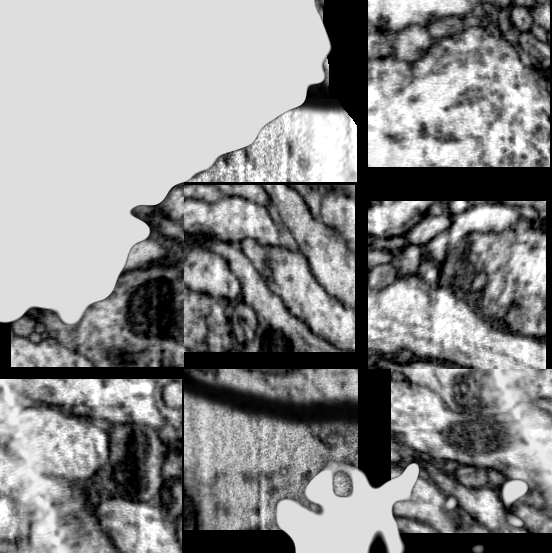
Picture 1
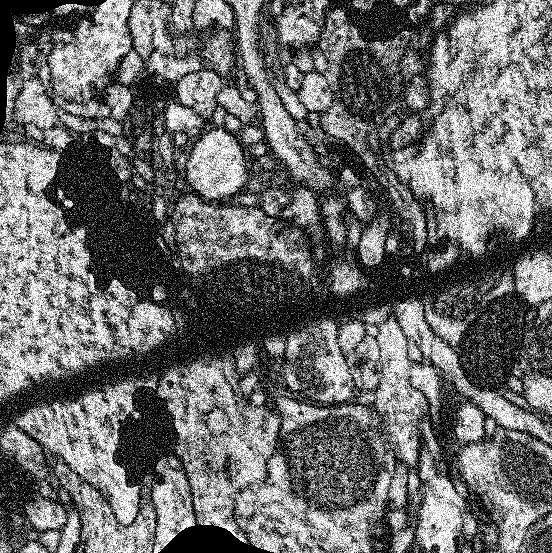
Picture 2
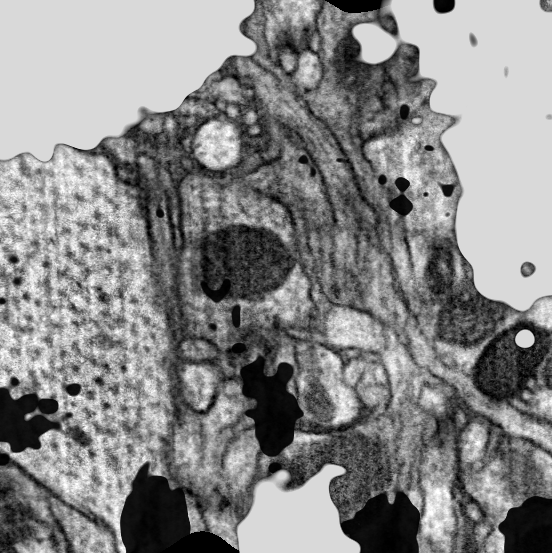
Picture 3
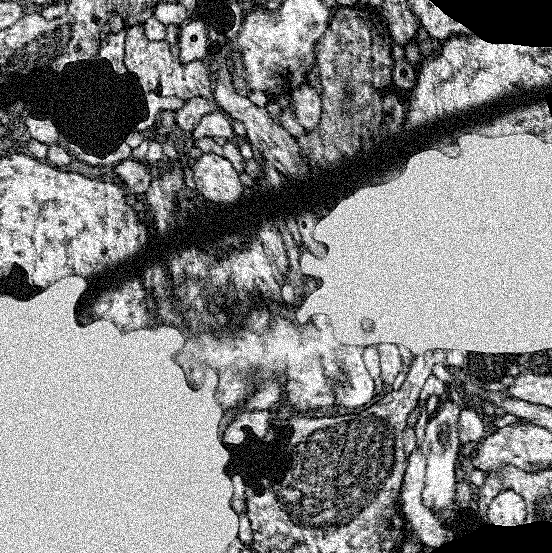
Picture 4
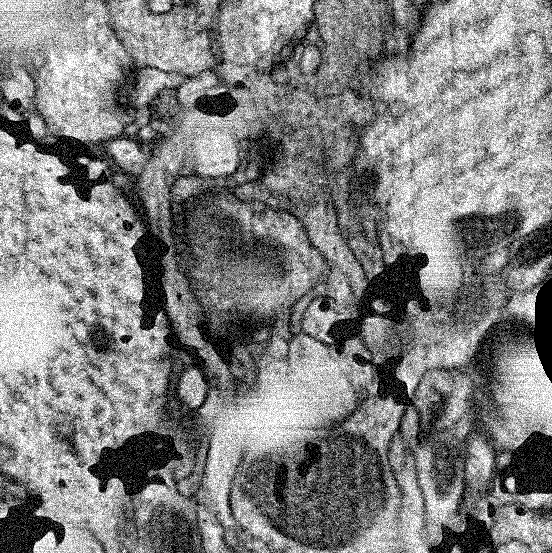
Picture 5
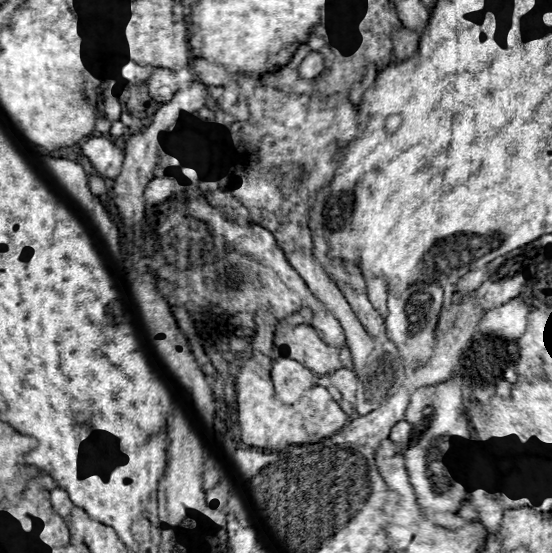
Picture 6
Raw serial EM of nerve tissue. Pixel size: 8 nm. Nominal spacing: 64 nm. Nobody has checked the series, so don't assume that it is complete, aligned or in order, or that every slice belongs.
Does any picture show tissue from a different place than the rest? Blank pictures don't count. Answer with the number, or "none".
1

